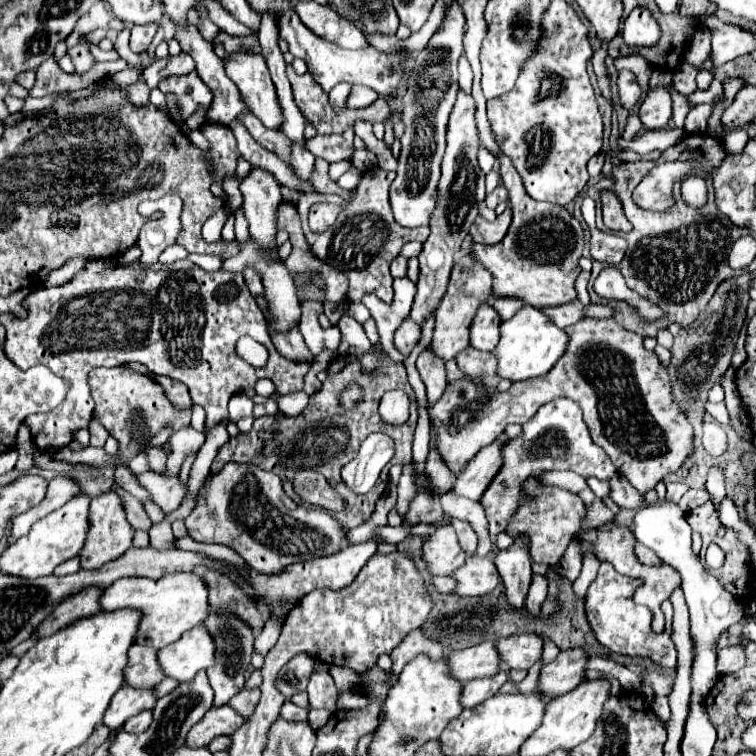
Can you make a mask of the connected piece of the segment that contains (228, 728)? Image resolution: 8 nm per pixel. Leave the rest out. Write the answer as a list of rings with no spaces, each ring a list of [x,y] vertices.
[[[229,706],[211,708],[187,734],[187,746],[189,748],[203,748],[207,746],[215,736],[233,736],[233,732],[243,724],[243,718],[233,712]]]

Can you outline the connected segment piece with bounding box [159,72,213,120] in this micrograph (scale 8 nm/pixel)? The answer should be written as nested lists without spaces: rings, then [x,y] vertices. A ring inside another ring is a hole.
[[[197,72],[185,74],[185,76],[171,76],[163,78],[159,82],[161,92],[171,92],[177,98],[177,106],[181,112],[181,118],[187,120],[197,108],[211,108],[213,102],[213,92],[209,86],[199,78]]]

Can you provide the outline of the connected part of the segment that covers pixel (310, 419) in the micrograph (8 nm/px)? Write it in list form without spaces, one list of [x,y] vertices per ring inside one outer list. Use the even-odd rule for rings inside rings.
[[[335,356],[327,368],[329,376],[323,382],[321,392],[313,394],[309,398],[307,408],[299,414],[299,416],[289,416],[289,418],[277,418],[275,416],[263,416],[257,418],[253,422],[253,428],[249,432],[241,432],[239,436],[231,438],[227,444],[223,444],[211,464],[211,474],[217,474],[227,462],[237,462],[237,464],[253,464],[259,466],[267,472],[275,472],[281,482],[283,482],[283,490],[291,500],[297,500],[297,494],[291,488],[293,482],[293,474],[295,470],[317,470],[321,472],[329,484],[339,492],[339,496],[343,498],[343,502],[347,504],[345,510],[337,512],[335,518],[341,522],[343,528],[355,528],[359,524],[363,524],[365,520],[369,520],[369,516],[373,514],[375,502],[369,502],[367,496],[353,496],[353,492],[349,492],[343,484],[341,484],[341,468],[353,460],[357,456],[357,450],[361,446],[361,440],[367,438],[371,432],[383,432],[387,436],[391,436],[395,440],[395,456],[389,462],[387,468],[395,466],[395,464],[409,464],[411,462],[411,444],[413,444],[413,432],[415,432],[415,424],[417,424],[417,400],[415,394],[407,382],[407,372],[403,364],[395,364],[393,360],[389,360],[389,364],[381,366],[379,372],[375,372],[371,376],[371,380],[367,380],[363,388],[363,398],[351,408],[351,410],[343,410],[341,406],[341,392],[343,392],[343,376],[353,376],[353,380],[359,384],[361,380],[361,366],[357,364],[357,358],[353,356]],[[389,390],[403,390],[409,398],[411,398],[411,416],[405,424],[401,426],[391,426],[385,424],[381,418],[377,418],[377,404],[381,400],[381,396]]]

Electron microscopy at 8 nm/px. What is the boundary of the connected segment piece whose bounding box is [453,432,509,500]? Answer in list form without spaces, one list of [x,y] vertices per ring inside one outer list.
[[[503,432],[493,444],[481,448],[475,454],[475,458],[465,466],[465,470],[457,476],[457,484],[453,492],[459,496],[469,496],[471,500],[479,500],[503,466],[501,448],[507,442],[509,442],[509,436]]]

